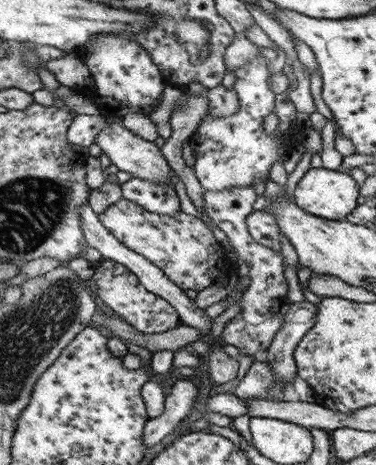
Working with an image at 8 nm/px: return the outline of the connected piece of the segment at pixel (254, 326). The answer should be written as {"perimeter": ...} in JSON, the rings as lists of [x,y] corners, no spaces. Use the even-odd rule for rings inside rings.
{"perimeter":[[[252,186],[230,187],[224,191],[203,191],[203,209],[211,222],[224,232],[227,237],[230,254],[248,266],[249,283],[239,299],[239,307],[234,317],[223,327],[220,344],[233,345],[241,355],[254,355],[256,351],[265,351],[282,318],[289,308],[286,298],[287,285],[283,277],[283,257],[280,252],[272,251],[257,244],[248,233],[245,219],[253,211],[252,206],[257,198]]]}

